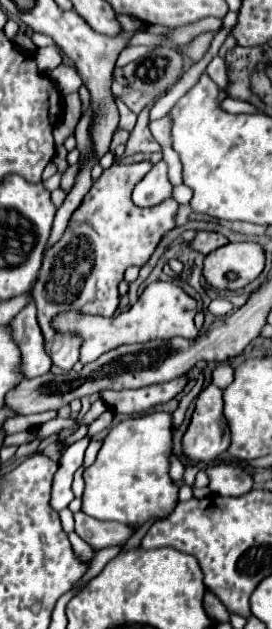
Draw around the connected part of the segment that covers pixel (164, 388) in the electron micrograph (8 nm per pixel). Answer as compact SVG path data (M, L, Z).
M180 375L172 381L148 385L139 389L128 389L128 391L102 391L100 397L106 401L108 409L112 413L144 413L150 411L156 405L162 405L176 395L184 391L188 383L188 375Z

